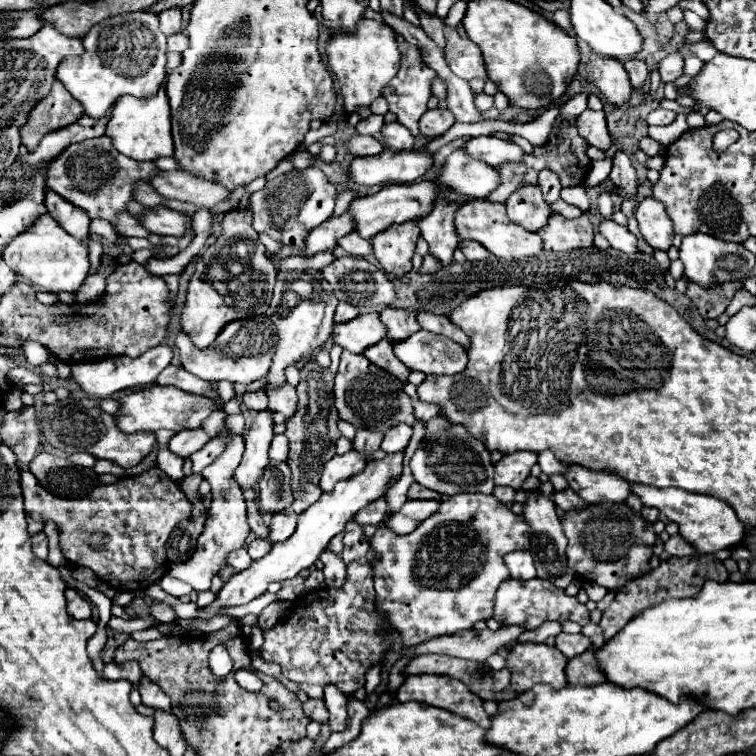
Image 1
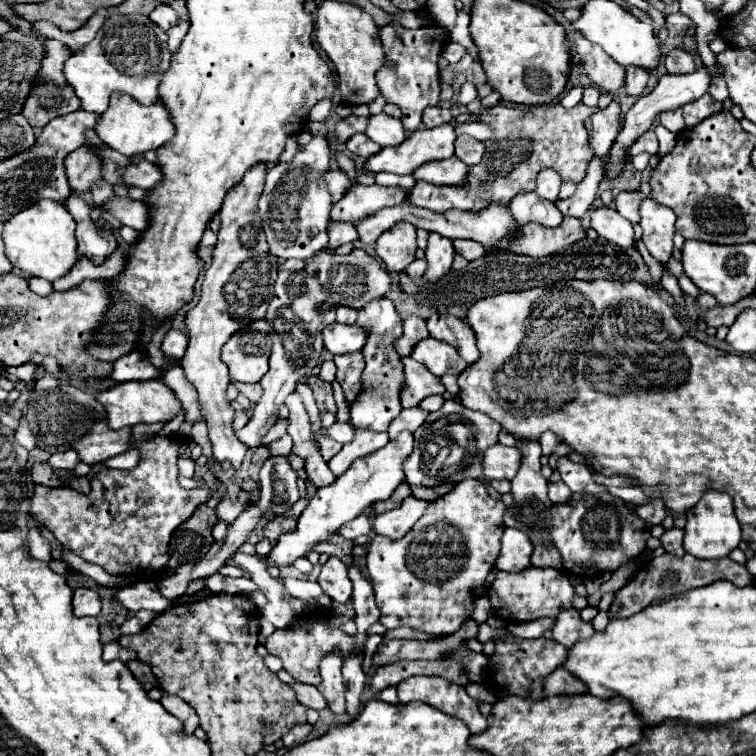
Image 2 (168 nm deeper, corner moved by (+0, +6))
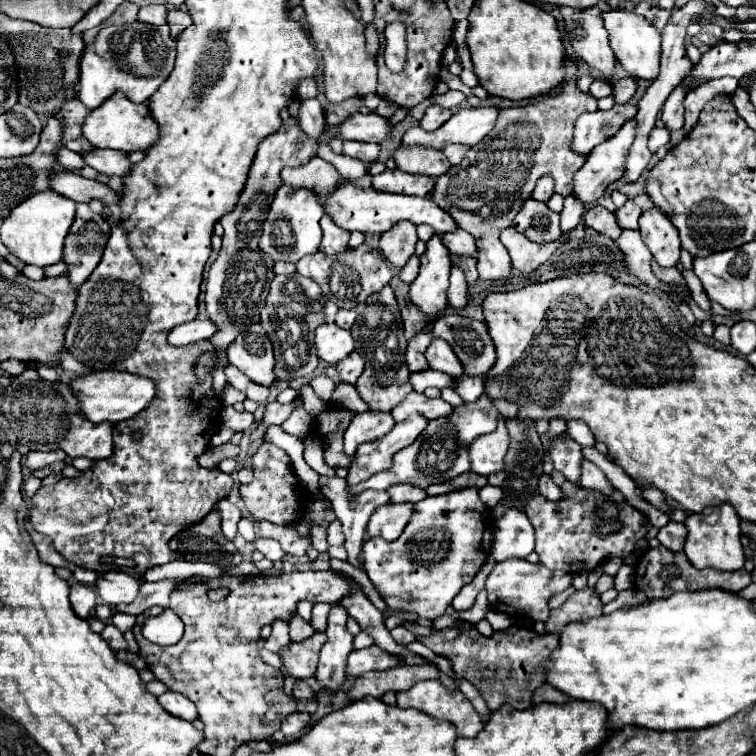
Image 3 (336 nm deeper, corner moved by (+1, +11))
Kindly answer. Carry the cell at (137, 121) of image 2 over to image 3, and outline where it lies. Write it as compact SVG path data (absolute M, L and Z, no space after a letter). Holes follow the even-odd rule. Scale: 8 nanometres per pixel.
M116 92L108 100L104 100L104 104L100 104L96 110L92 110L86 116L82 134L96 148L112 148L112 150L120 150L120 152L128 154L128 152L136 152L136 150L146 152L150 148L150 144L154 144L158 140L158 126L150 118L146 104L134 104L124 94Z

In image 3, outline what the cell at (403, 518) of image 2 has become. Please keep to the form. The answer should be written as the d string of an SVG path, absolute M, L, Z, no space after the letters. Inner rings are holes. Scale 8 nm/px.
M386 504L376 508L368 520L368 536L382 536L384 540L396 540L412 516L412 504Z

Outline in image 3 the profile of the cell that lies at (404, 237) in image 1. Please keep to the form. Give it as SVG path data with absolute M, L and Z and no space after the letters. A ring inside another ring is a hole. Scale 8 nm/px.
M404 220L404 222L394 224L388 232L382 234L380 250L386 256L386 260L392 262L392 266L402 268L408 262L408 258L414 254L416 242L418 242L416 226Z

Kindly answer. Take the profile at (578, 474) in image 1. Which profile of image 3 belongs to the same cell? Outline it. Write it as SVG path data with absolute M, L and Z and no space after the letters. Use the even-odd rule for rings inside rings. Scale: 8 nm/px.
M560 434L552 440L550 456L554 460L554 468L566 476L566 480L578 484L580 480L580 462L582 462L582 446L576 444L566 434Z

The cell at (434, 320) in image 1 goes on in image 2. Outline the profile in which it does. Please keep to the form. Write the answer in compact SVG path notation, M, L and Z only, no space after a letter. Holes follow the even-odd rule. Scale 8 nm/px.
M433 315L427 319L427 329L435 339L451 343L469 365L477 361L479 349L475 345L475 335L463 319L453 315Z

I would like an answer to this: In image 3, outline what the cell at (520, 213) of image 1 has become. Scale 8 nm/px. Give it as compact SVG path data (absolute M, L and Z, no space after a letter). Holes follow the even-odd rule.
M528 198L524 202L524 206L516 214L512 226L536 244L554 242L562 234L560 232L560 214L554 214L544 202L536 202L532 198Z

